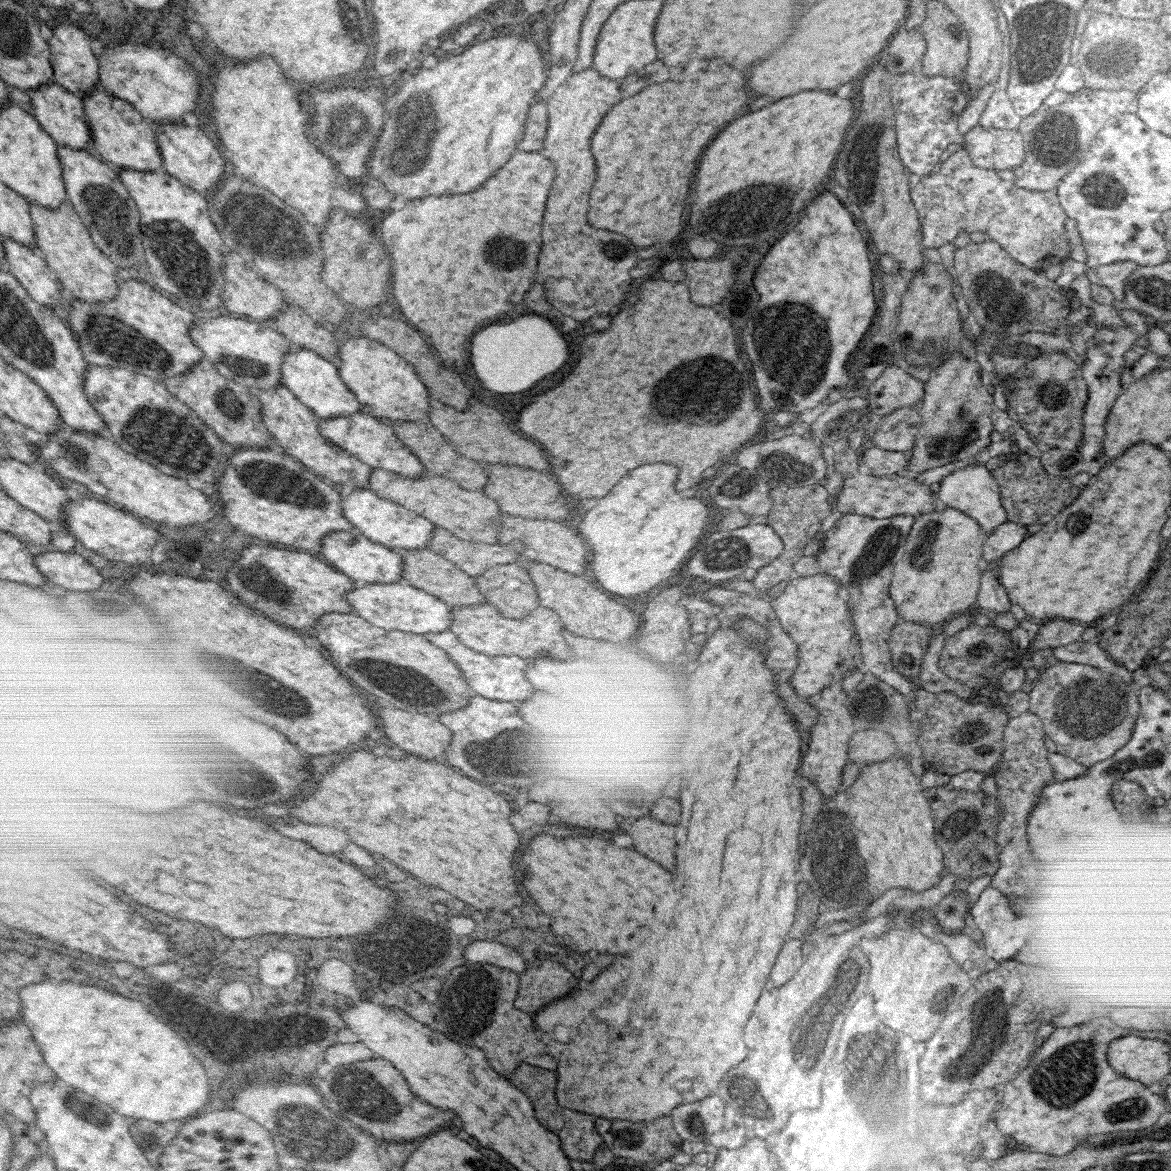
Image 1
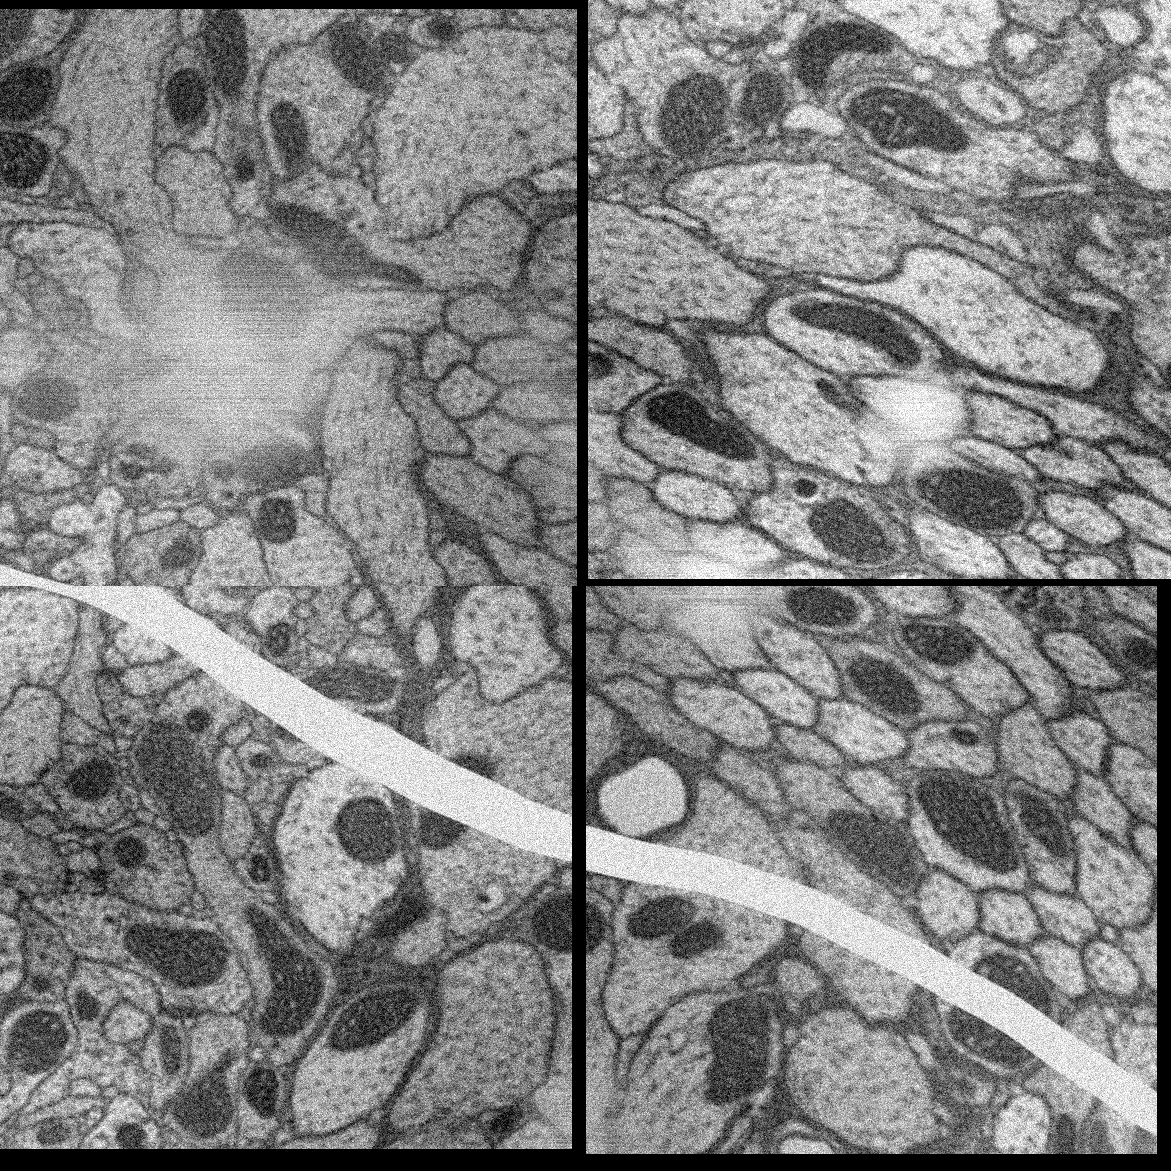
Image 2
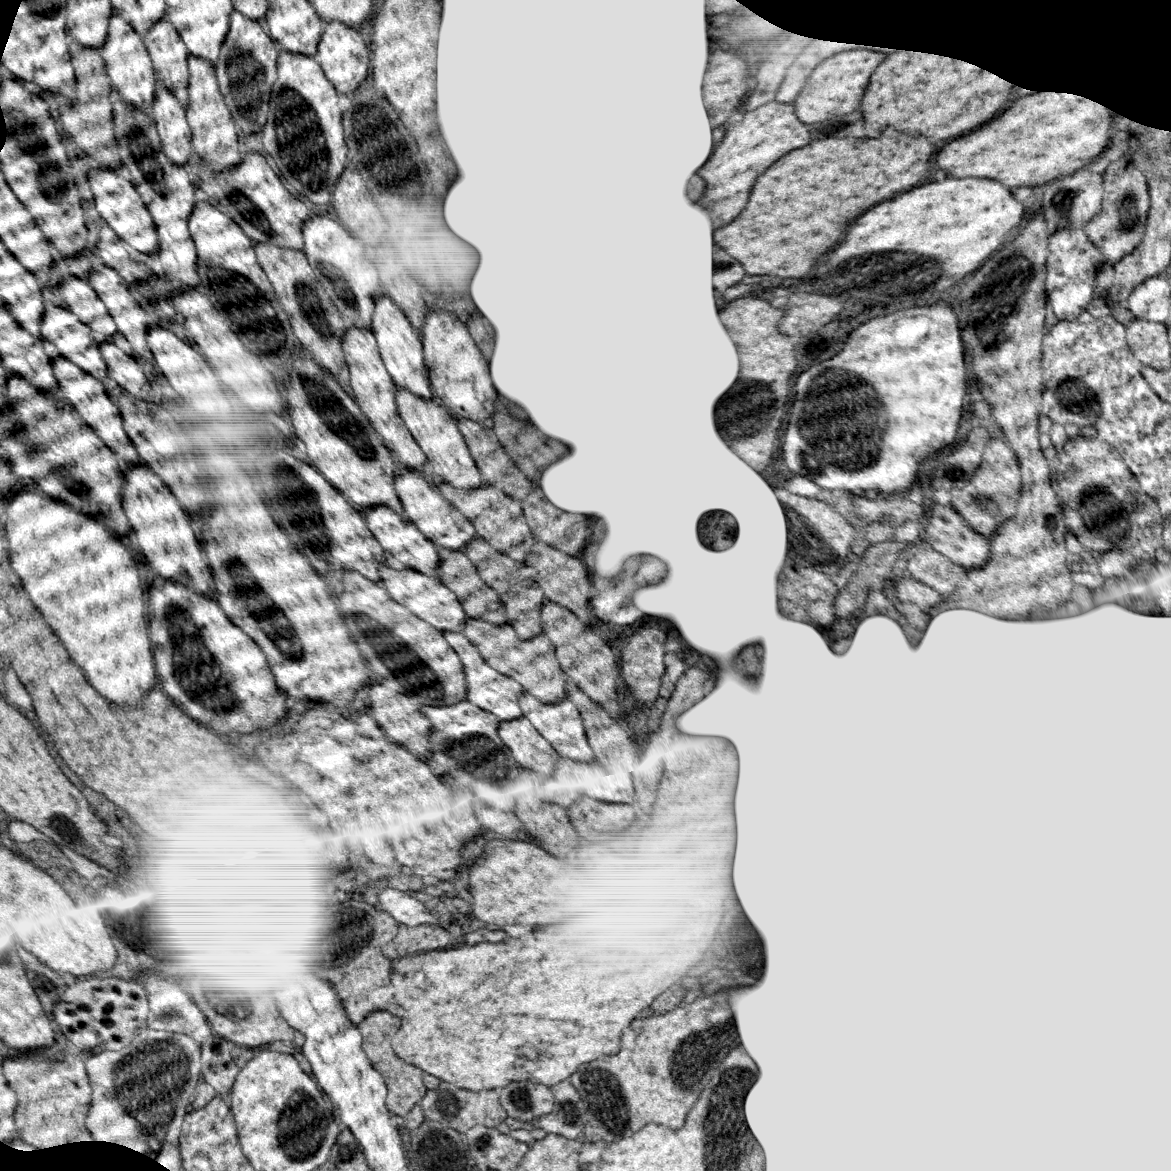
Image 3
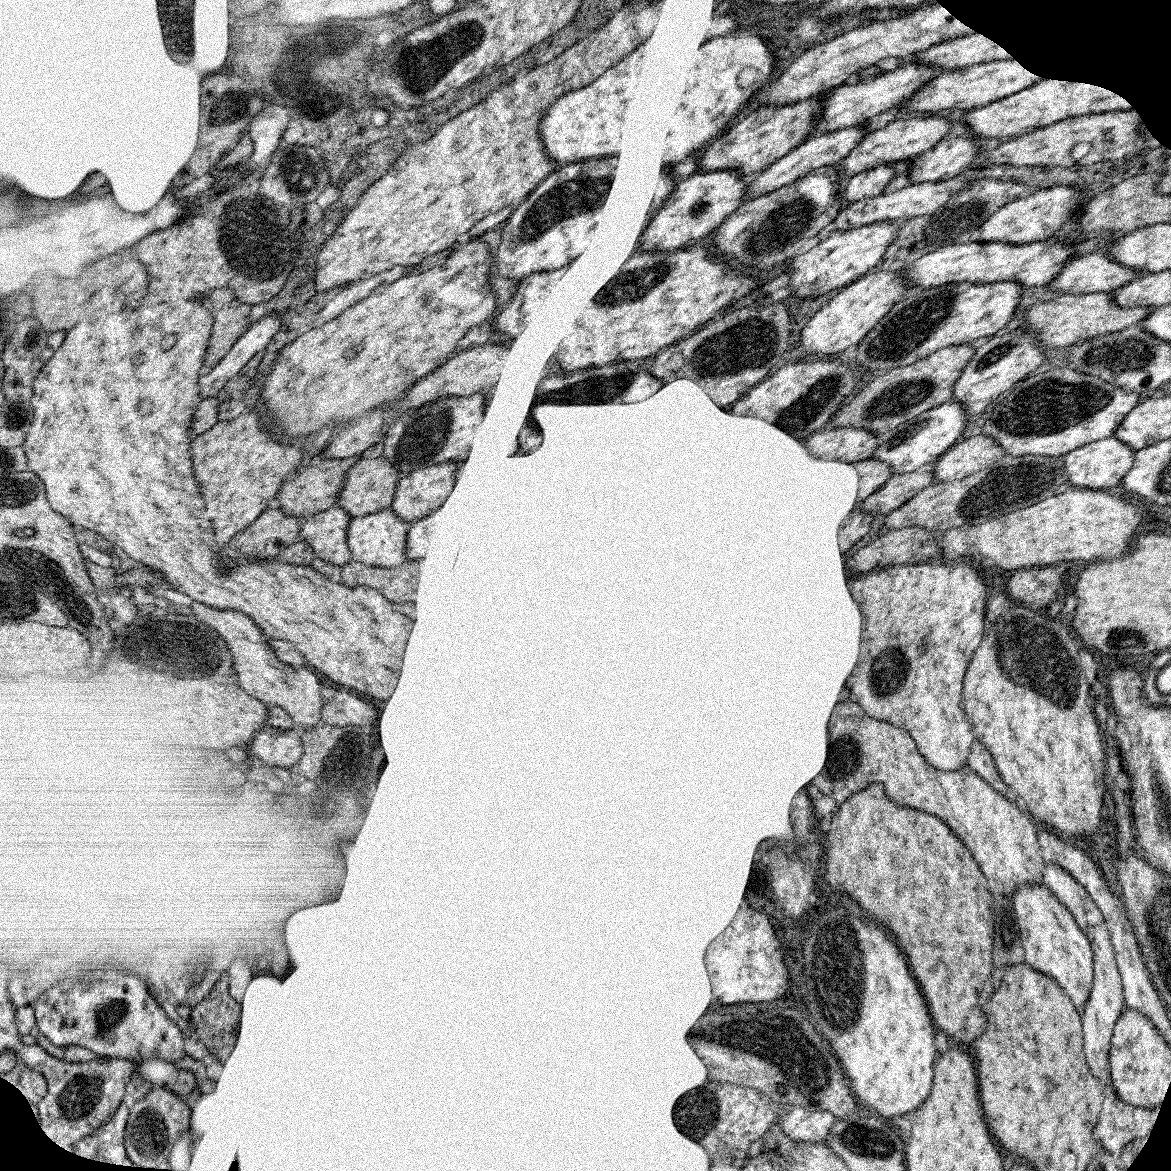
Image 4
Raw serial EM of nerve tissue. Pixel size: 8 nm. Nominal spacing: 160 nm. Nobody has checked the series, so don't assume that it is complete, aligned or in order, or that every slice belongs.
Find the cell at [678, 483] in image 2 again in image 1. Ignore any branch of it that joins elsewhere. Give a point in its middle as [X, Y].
[397, 607]

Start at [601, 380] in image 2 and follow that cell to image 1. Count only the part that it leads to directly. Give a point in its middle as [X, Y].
[490, 743]

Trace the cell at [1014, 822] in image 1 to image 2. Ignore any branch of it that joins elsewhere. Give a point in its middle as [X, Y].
[70, 399]

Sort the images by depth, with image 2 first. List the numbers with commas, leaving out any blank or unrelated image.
2, 4, 3, 1

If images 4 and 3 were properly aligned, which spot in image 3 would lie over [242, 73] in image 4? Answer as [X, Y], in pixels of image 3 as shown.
[197, 1002]

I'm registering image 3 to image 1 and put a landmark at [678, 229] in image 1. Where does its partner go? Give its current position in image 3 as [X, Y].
[785, 267]

